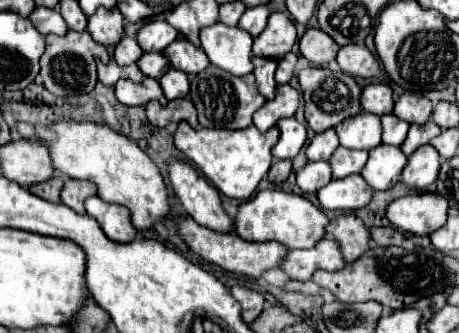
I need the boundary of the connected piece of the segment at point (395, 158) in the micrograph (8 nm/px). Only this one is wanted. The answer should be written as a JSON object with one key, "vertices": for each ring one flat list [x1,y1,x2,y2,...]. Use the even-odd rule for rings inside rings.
{"vertices":[[377,145,375,149,369,151,369,161,361,171,361,175,373,189,385,191,399,181,405,165,407,165,407,157,399,147]]}

